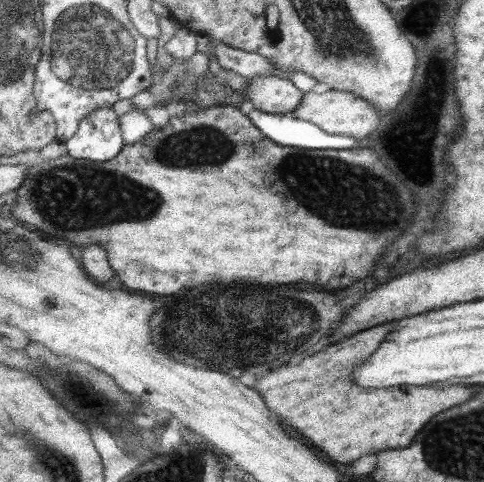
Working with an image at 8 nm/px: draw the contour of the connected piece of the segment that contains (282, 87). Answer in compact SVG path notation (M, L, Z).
M272 74L272 76L260 76L260 78L258 76L256 78L248 78L247 83L246 94L248 98L244 98L244 100L251 101L254 108L267 111L270 114L290 113L300 106L302 98L304 98L304 93L296 88L291 80L276 76L276 74Z

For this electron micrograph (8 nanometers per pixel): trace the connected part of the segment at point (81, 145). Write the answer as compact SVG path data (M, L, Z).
M102 108L81 121L80 128L66 142L67 154L91 162L109 162L124 148L119 116L114 108Z

